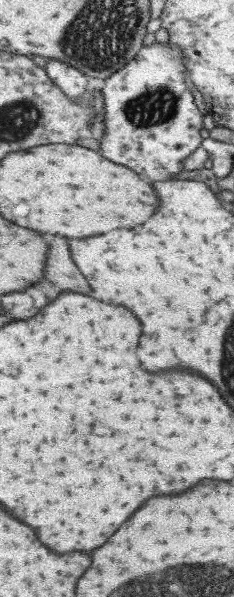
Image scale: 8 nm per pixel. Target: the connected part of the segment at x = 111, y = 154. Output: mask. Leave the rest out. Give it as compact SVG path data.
M155 42L144 47L127 65L105 80L102 88L105 111L103 155L137 173L147 173L153 181L167 181L183 171L183 161L201 147L203 112L187 85L184 53L177 45Z

